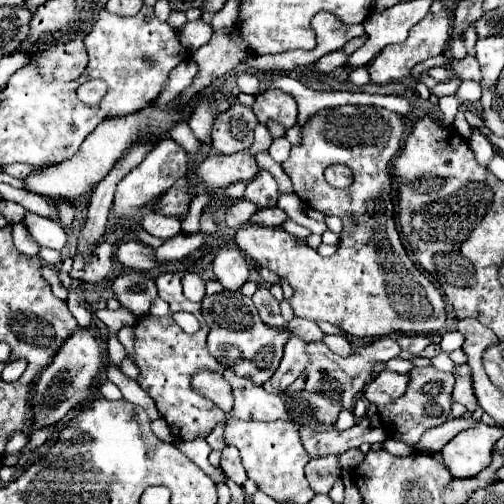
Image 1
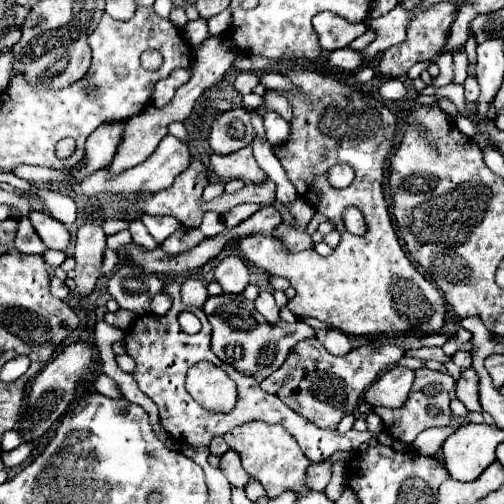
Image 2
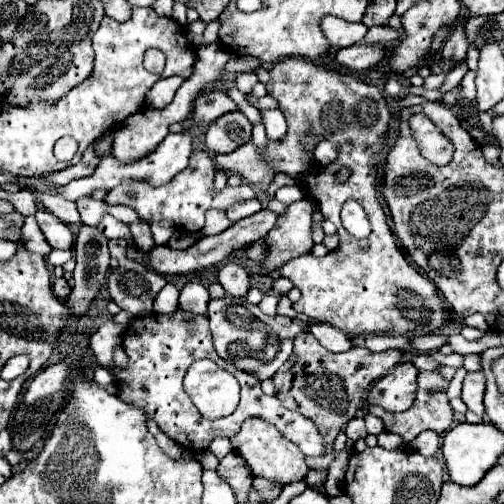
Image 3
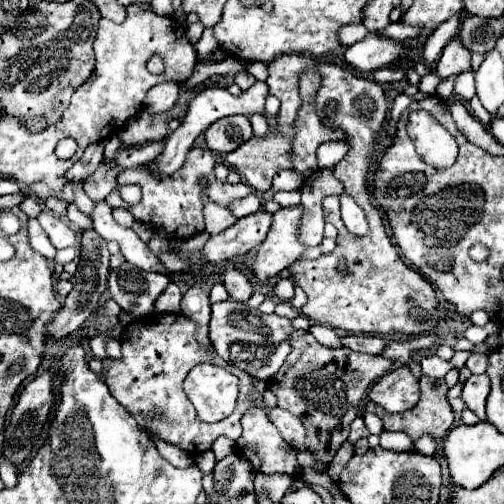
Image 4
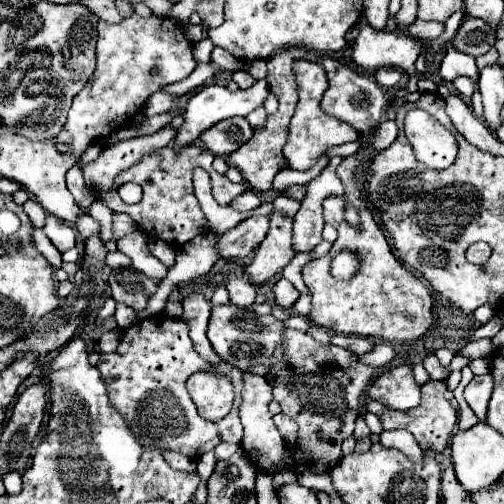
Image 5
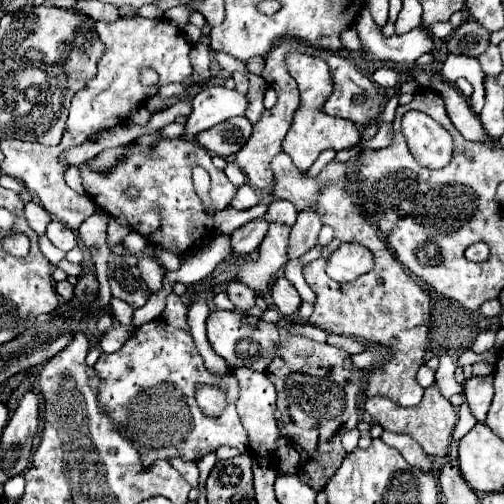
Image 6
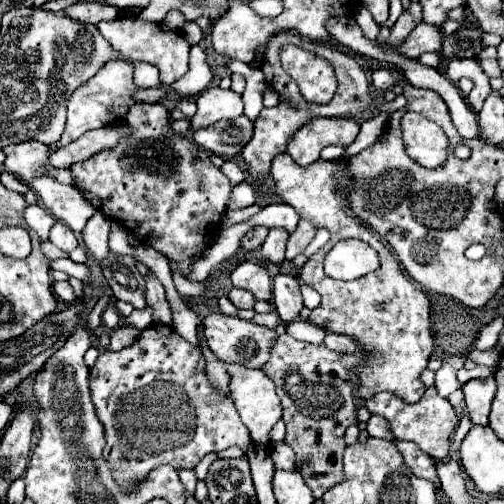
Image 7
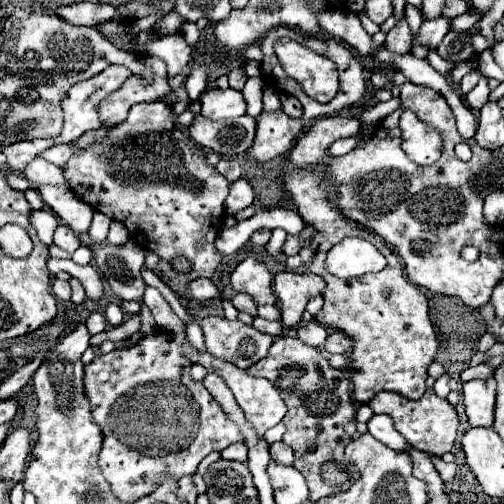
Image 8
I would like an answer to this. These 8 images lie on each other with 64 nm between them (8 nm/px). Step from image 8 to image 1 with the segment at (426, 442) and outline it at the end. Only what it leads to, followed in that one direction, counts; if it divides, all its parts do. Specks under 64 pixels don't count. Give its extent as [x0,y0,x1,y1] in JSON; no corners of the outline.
[378,366,454,446]

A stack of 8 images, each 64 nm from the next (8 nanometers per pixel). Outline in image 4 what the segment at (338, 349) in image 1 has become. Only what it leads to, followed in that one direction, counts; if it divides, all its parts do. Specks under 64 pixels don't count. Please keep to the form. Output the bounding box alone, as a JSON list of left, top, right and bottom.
[310,324,342,348]

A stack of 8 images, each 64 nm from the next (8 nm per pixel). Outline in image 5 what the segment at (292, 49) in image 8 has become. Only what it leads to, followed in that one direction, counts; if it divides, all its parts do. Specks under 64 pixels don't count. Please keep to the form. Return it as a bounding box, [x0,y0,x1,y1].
[284,60,359,172]

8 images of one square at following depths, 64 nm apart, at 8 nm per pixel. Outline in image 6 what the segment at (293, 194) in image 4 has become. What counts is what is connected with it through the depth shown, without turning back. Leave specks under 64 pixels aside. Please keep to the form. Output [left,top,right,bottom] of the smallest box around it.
[266,200,296,226]

